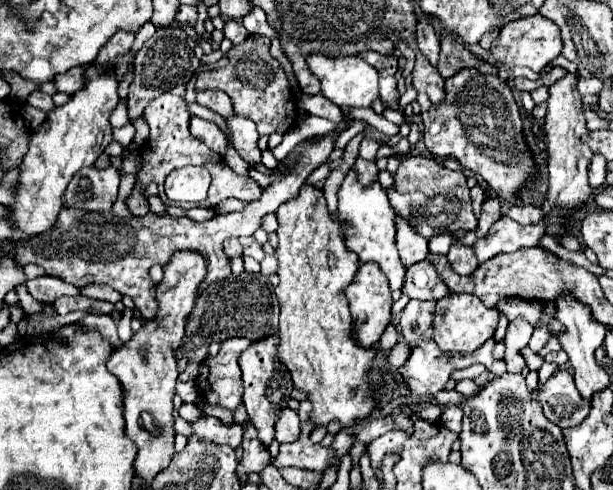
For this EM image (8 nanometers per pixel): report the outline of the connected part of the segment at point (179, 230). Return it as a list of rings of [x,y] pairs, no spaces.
[[[339,128],[339,130],[333,130],[329,134],[323,134],[323,136],[315,136],[311,144],[305,144],[301,152],[297,152],[291,160],[283,160],[283,162],[277,162],[277,166],[271,170],[277,178],[267,186],[267,190],[263,190],[263,196],[257,200],[257,202],[251,202],[247,204],[241,212],[229,212],[229,214],[219,214],[211,220],[205,220],[205,222],[193,222],[189,218],[173,218],[169,214],[147,214],[147,216],[133,216],[129,214],[129,208],[125,208],[125,202],[123,200],[117,200],[115,206],[111,208],[111,212],[87,212],[87,210],[75,210],[75,208],[69,208],[69,210],[61,210],[59,218],[57,218],[57,224],[53,226],[53,230],[41,234],[41,236],[35,236],[33,242],[21,242],[21,246],[17,246],[17,262],[21,266],[25,264],[39,264],[45,268],[45,274],[47,276],[53,276],[53,278],[59,278],[67,284],[73,284],[77,288],[81,286],[87,286],[91,282],[99,282],[99,284],[109,284],[111,288],[115,288],[117,292],[121,292],[123,296],[129,296],[137,310],[143,314],[145,320],[151,320],[157,312],[157,300],[155,300],[155,284],[151,282],[149,278],[149,268],[153,264],[161,264],[165,266],[171,258],[173,252],[177,250],[195,250],[199,254],[203,254],[207,258],[207,264],[209,264],[209,272],[207,272],[207,278],[205,278],[205,284],[201,286],[207,288],[209,284],[213,282],[219,282],[223,278],[227,278],[231,274],[231,266],[229,266],[229,256],[223,252],[223,242],[231,236],[253,236],[259,228],[261,228],[261,220],[263,216],[267,214],[273,214],[281,204],[289,202],[291,198],[295,198],[299,194],[299,188],[305,184],[305,180],[309,178],[309,174],[321,166],[323,162],[327,162],[329,154],[333,152],[333,144],[337,140],[337,136],[343,132],[345,128]]]

